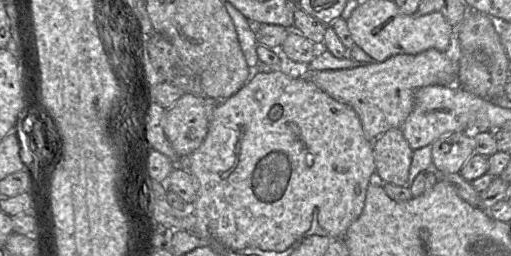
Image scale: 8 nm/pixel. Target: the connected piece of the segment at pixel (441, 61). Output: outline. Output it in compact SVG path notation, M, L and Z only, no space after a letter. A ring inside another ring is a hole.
M431 48L418 54L395 55L383 62L363 63L349 69L307 70L300 77L350 106L357 114L367 139L374 141L389 129L402 127L413 109L418 89L429 85L454 86L458 82L458 71L458 62L446 52Z

